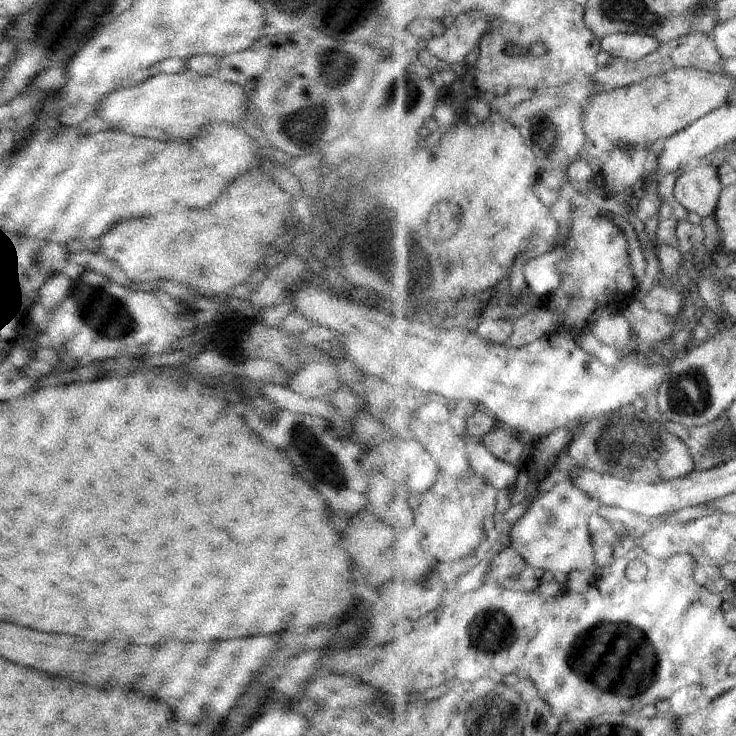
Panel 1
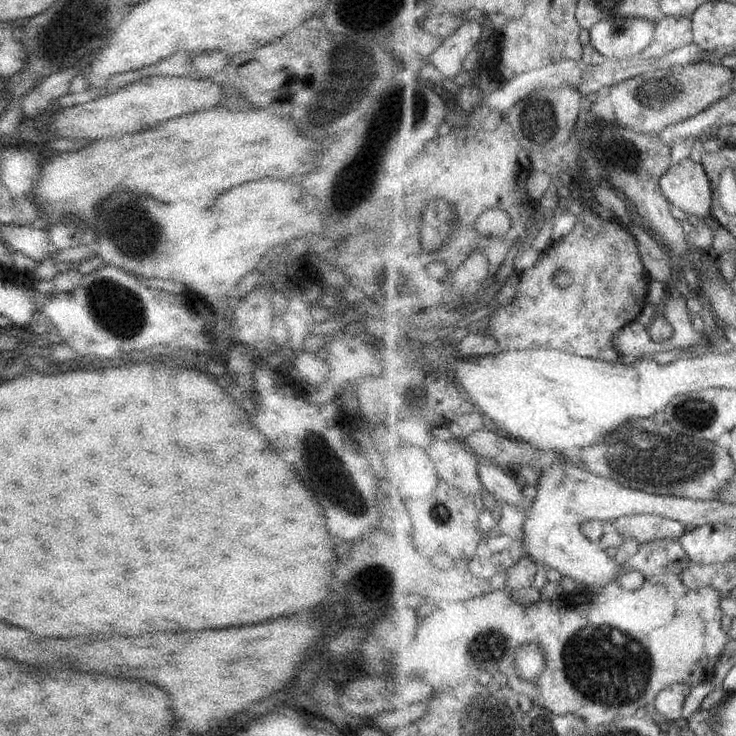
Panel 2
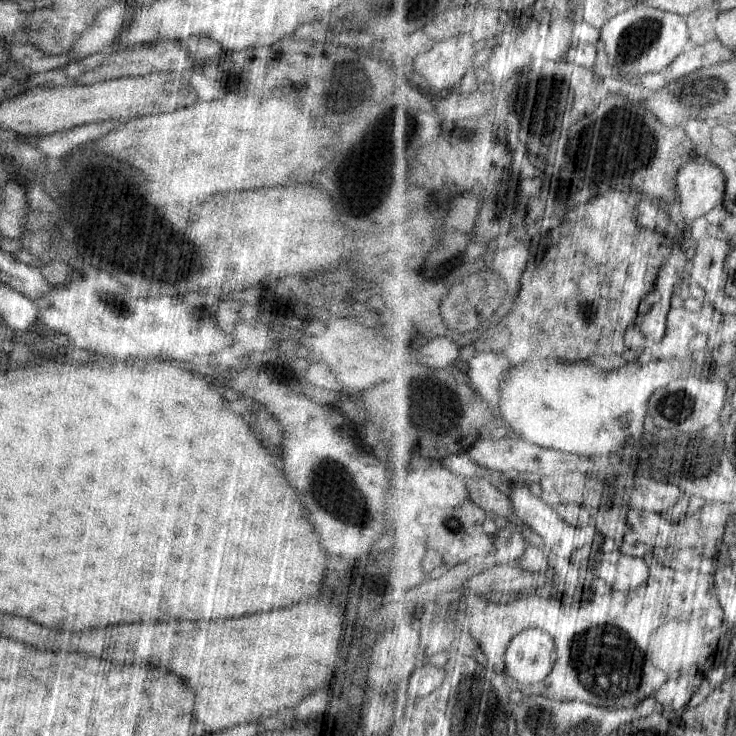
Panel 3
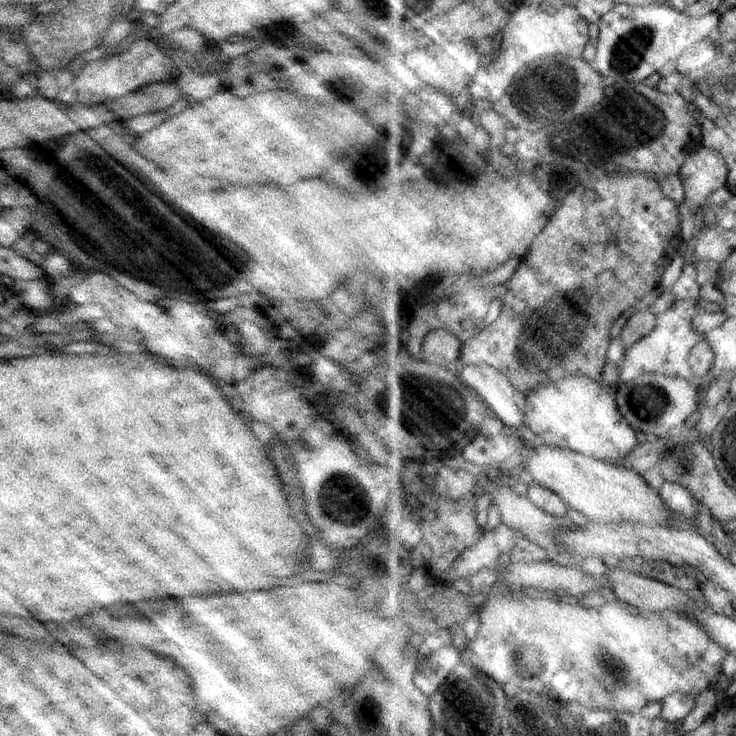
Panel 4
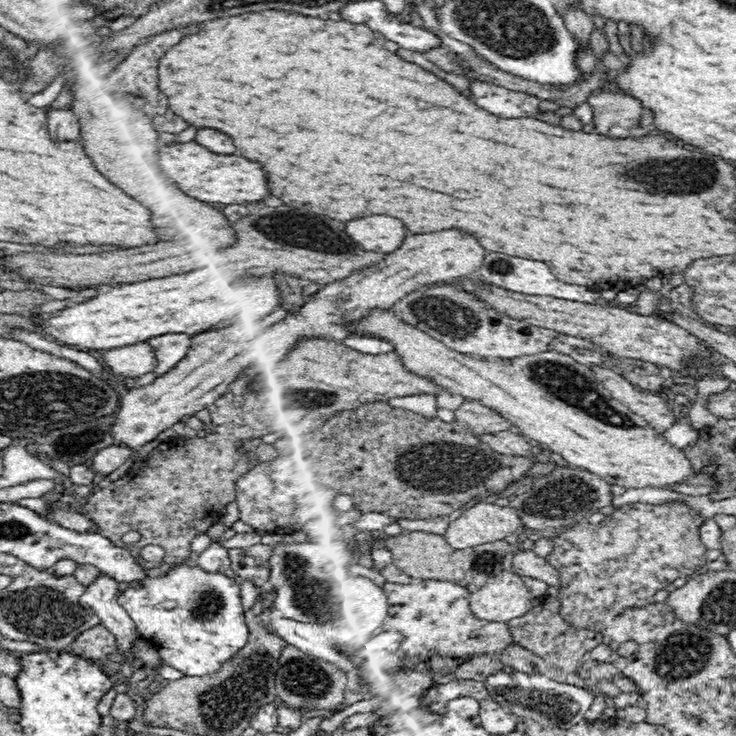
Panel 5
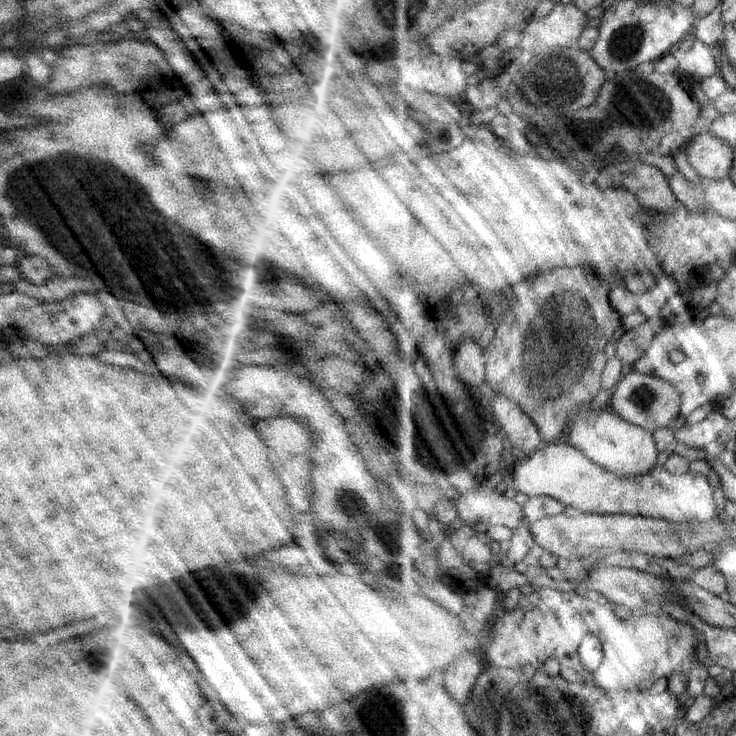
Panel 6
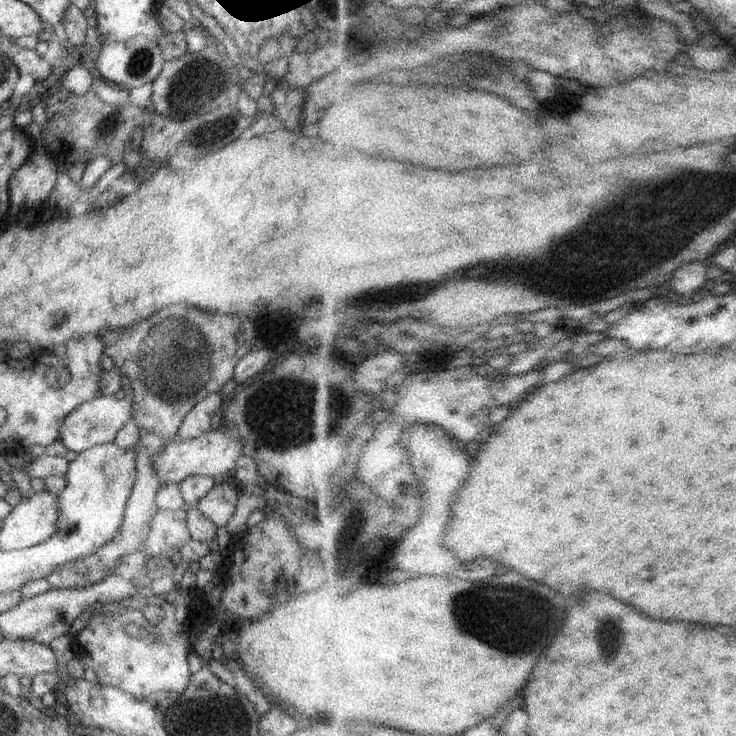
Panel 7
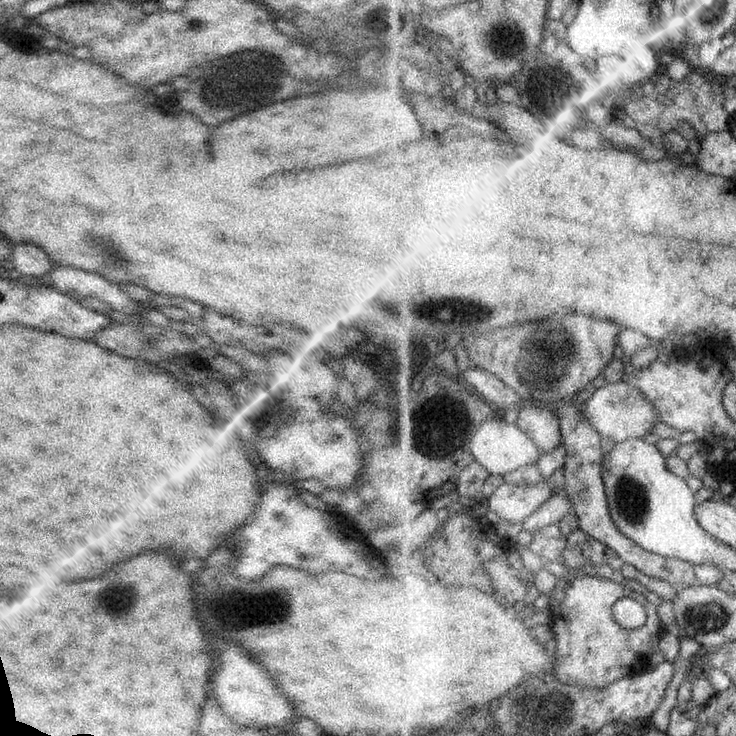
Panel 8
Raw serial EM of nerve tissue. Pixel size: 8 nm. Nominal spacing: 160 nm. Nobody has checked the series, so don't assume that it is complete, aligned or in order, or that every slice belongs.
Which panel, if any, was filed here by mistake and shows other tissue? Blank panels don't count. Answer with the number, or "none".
5

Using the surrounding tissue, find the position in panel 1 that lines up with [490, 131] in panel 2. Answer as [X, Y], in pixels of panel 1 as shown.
[491, 131]

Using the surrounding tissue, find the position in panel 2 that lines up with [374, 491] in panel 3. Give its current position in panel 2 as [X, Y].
[371, 487]

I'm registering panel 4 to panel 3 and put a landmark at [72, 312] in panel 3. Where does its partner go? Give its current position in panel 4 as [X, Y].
[82, 309]

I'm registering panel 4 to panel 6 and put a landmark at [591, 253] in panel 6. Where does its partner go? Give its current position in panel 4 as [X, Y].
[581, 257]

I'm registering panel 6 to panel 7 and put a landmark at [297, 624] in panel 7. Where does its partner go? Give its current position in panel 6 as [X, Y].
[447, 616]

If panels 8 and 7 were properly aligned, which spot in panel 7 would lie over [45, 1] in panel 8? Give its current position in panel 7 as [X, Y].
[695, 3]

